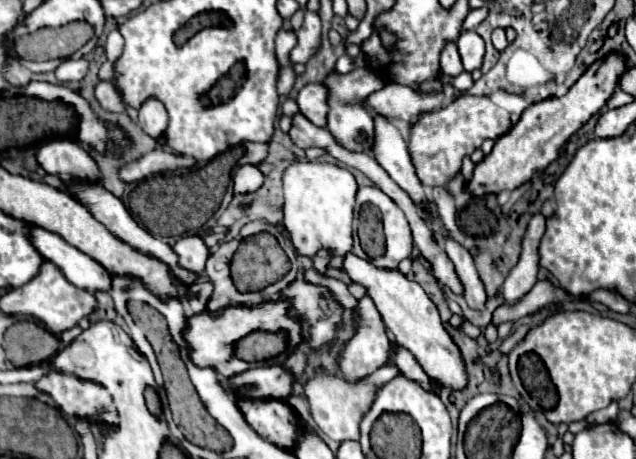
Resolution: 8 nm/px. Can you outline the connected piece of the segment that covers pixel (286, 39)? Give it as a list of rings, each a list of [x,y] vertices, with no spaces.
[[[284,29],[276,35],[276,57],[282,67],[290,65],[290,51],[296,47],[296,35],[284,35]]]

